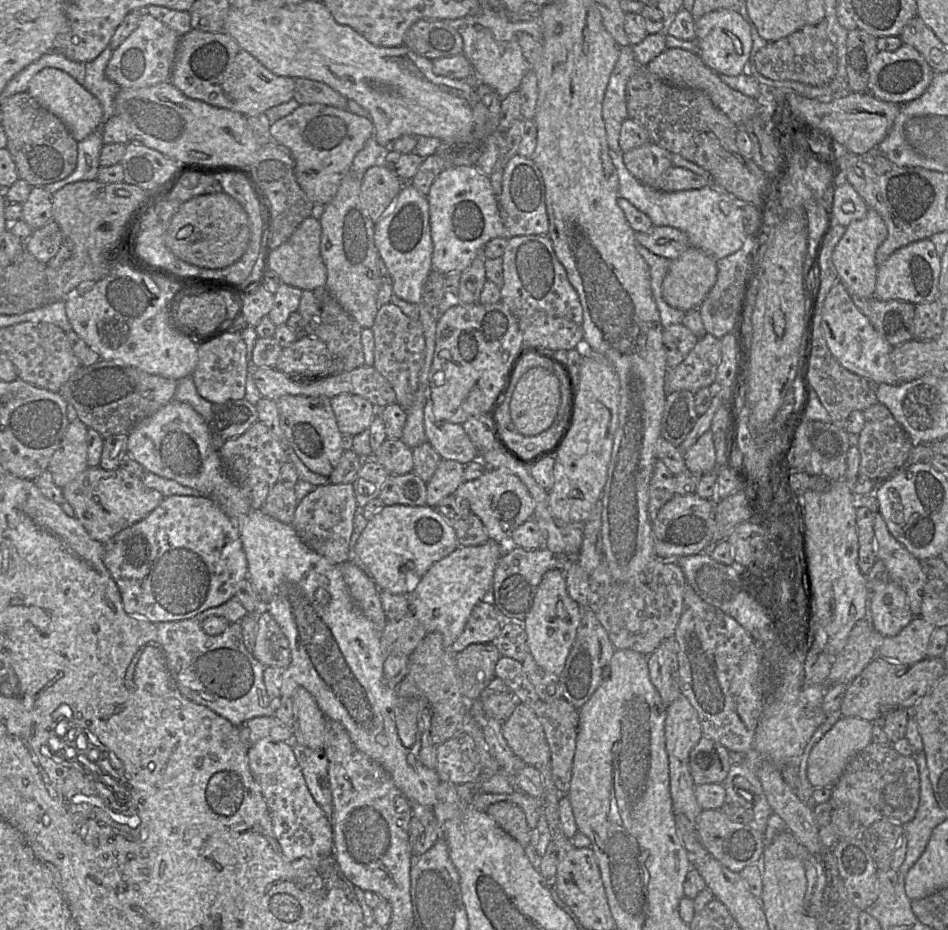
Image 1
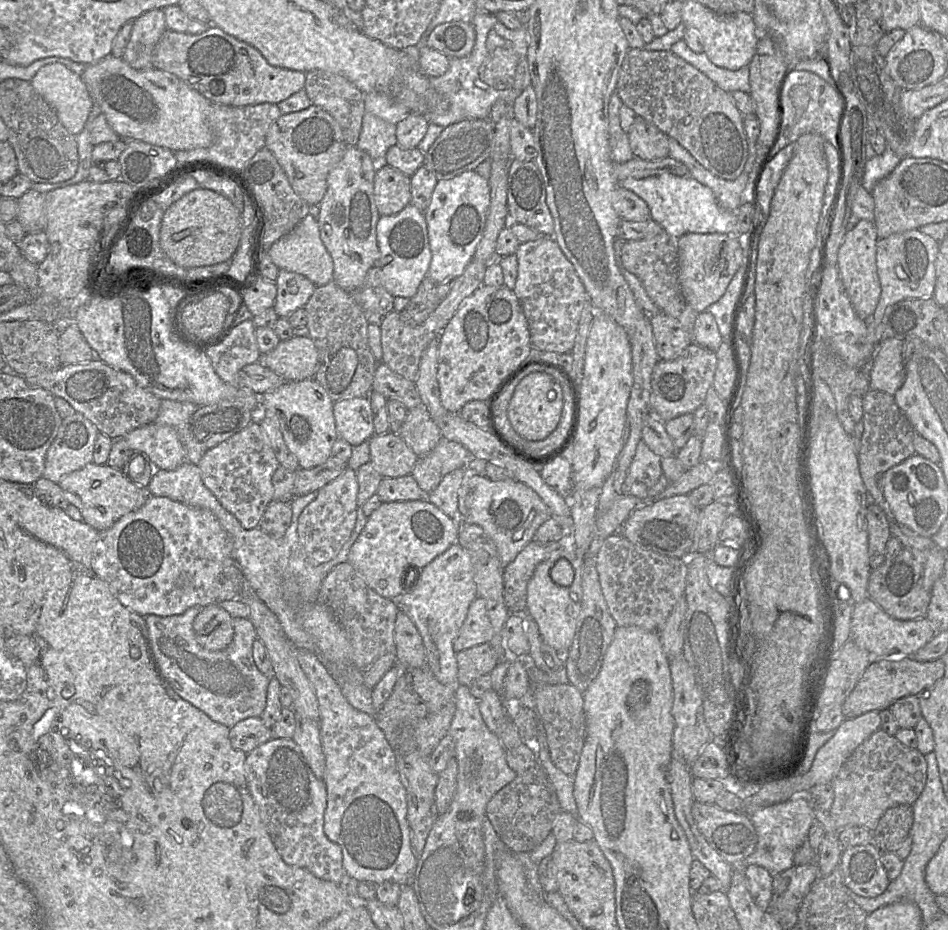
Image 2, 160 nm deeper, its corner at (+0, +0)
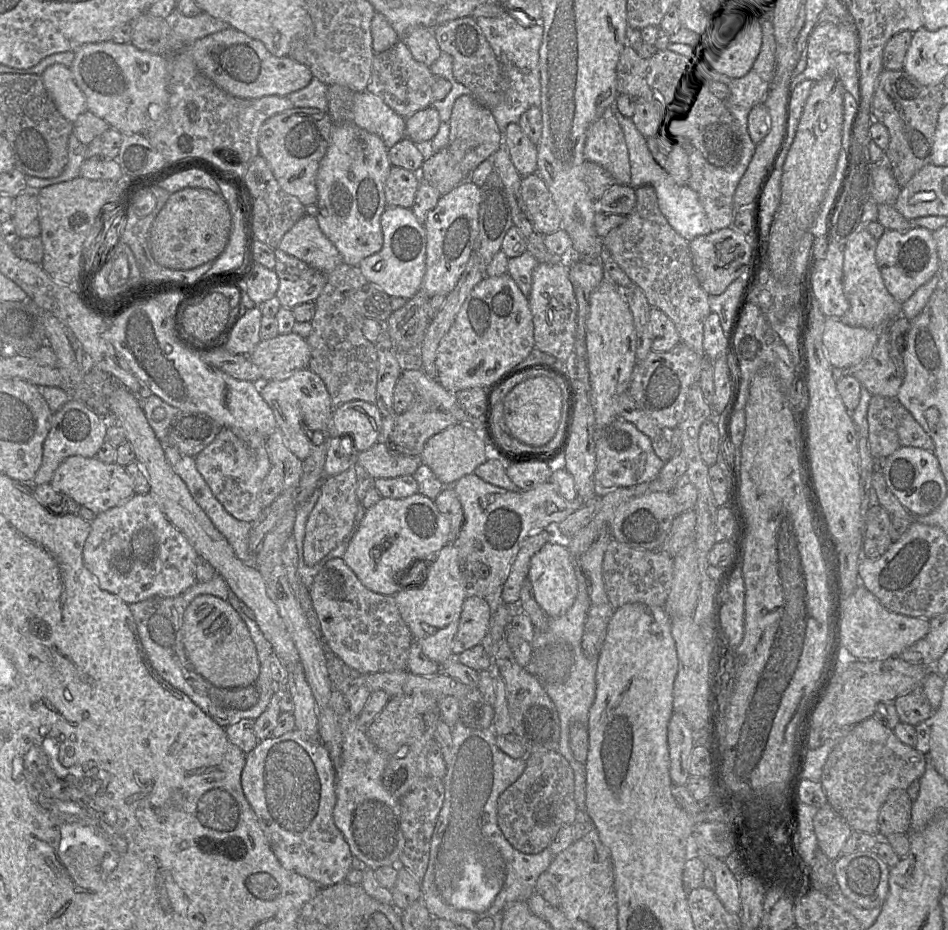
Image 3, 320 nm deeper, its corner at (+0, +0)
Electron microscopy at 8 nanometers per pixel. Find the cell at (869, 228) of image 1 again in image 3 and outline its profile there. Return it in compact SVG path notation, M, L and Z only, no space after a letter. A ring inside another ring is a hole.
M865 228L858 231L844 246L843 290L849 309L841 320L854 327L876 329L902 315L902 304L888 292L878 268L875 252L878 240Z

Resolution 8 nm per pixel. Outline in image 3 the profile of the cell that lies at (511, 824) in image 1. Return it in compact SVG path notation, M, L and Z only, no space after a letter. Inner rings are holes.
M557 751L526 755L522 775L497 800L497 822L507 841L525 854L537 854L547 848L563 826L573 826L578 808L574 799L574 772Z

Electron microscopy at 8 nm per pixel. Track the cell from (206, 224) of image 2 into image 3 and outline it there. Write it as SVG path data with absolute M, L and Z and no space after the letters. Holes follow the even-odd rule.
M184 188L170 195L149 231L154 260L172 270L190 270L213 262L225 249L231 230L231 215L225 200L204 188Z

